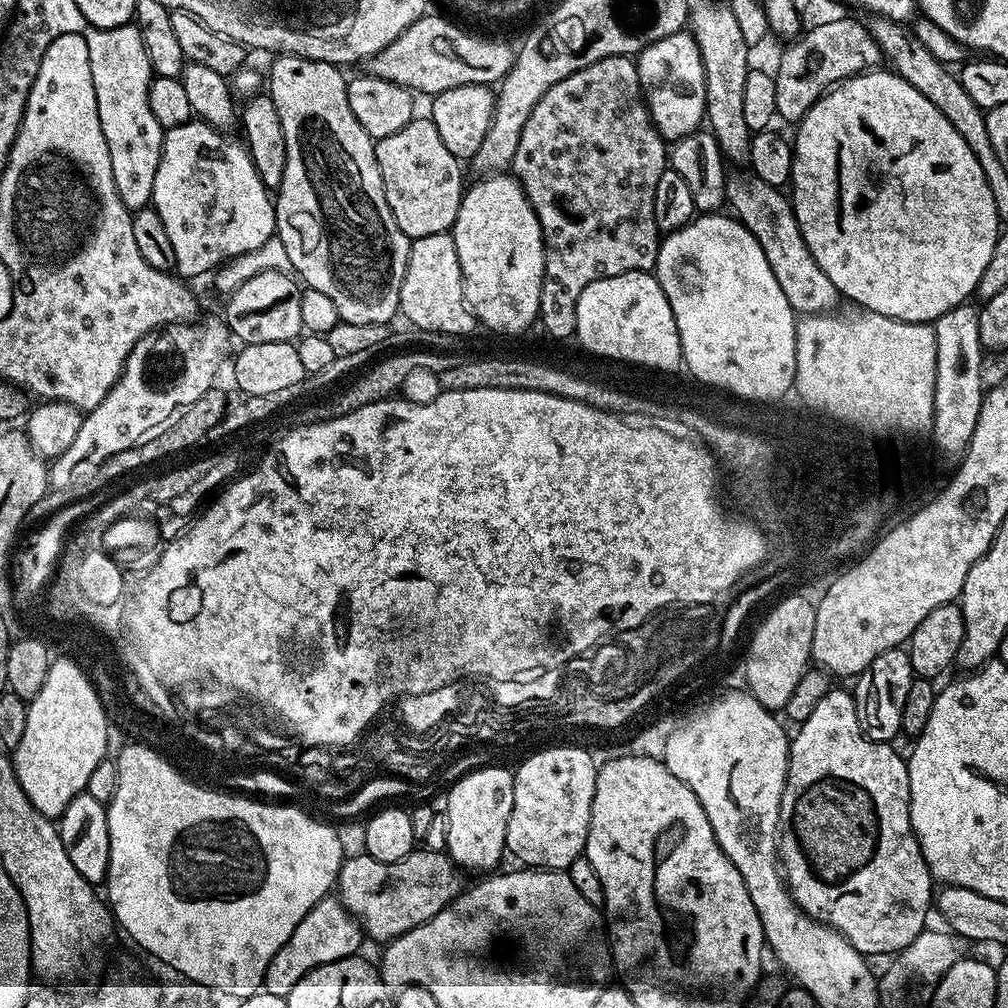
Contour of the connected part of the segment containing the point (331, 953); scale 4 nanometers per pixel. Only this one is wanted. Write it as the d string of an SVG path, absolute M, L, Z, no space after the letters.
M339 899L319 900L308 911L306 918L302 918L302 922L294 926L294 934L286 938L278 954L270 958L270 966L266 966L264 975L263 991L287 998L290 990L294 990L294 986L298 986L300 979L310 974L310 970L326 966L330 962L338 962L347 956L357 955L361 951L360 936L362 940L362 929L356 917L347 912Z

